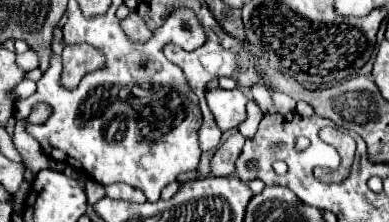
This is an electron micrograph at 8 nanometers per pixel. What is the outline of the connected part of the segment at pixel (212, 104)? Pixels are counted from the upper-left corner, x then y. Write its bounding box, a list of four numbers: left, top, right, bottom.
[207,89,249,131]

